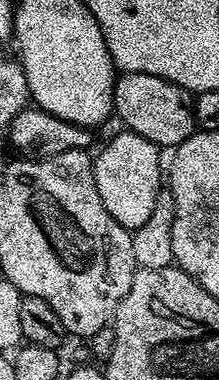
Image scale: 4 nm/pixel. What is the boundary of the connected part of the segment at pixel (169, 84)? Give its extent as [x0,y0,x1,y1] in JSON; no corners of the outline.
[113,71,196,149]

